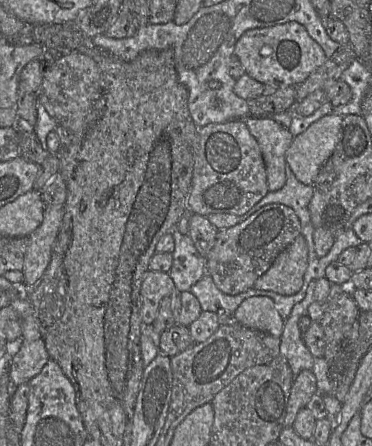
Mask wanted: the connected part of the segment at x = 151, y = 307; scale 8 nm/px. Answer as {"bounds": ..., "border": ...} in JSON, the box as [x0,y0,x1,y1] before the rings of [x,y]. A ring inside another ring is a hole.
{"bounds":[141,270,177,324],"border":[[[148,270],[141,285],[141,318],[144,324],[153,324],[160,303],[166,296],[177,291],[169,273]]]}

